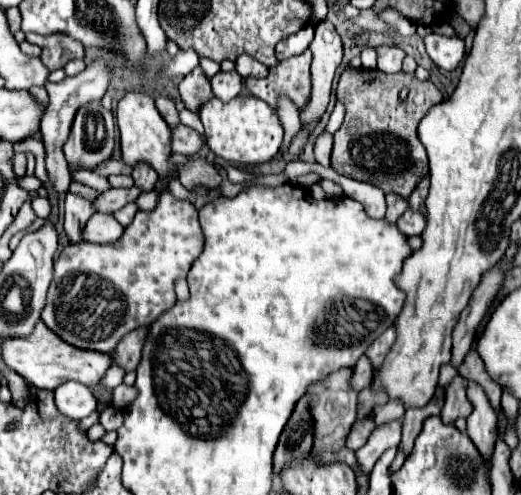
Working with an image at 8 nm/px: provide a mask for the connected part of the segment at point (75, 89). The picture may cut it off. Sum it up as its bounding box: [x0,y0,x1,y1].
[40,61,108,197]

